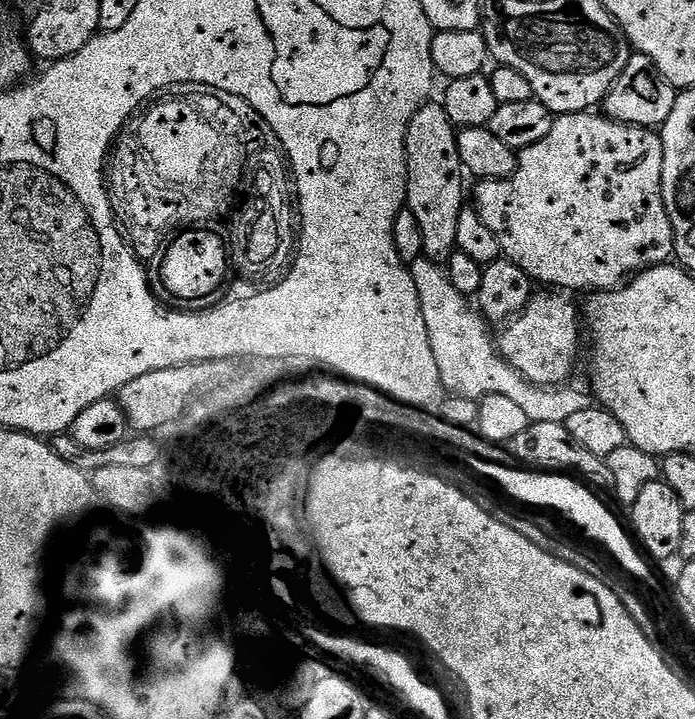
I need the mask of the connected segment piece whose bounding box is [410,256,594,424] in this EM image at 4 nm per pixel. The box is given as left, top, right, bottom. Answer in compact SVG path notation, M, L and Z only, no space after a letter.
M421 256L411 261L410 267L415 285L418 286L419 300L422 302L423 317L426 319L427 332L430 334L431 349L434 350L435 362L438 363L441 385L445 389L448 388L449 393L456 393L475 401L481 400L485 396L492 396L494 393L502 393L522 407L529 423L538 421L569 423L578 413L593 407L594 400L589 391L585 390L584 392L578 388L570 388L568 384L538 385L531 381L519 380L520 382L512 386L514 370L500 354L494 340L491 340L488 334L489 325L480 310L473 305L470 306L471 301L460 291L454 289L454 284L447 280L443 269L434 266L427 256Z

